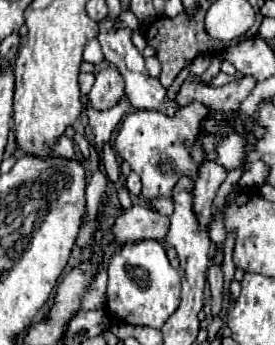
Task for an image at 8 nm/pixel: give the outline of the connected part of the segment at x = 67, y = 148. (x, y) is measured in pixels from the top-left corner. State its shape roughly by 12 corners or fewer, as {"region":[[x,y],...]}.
{"region":[[57,137],[53,151],[59,157],[73,159],[75,149],[69,137]]}

